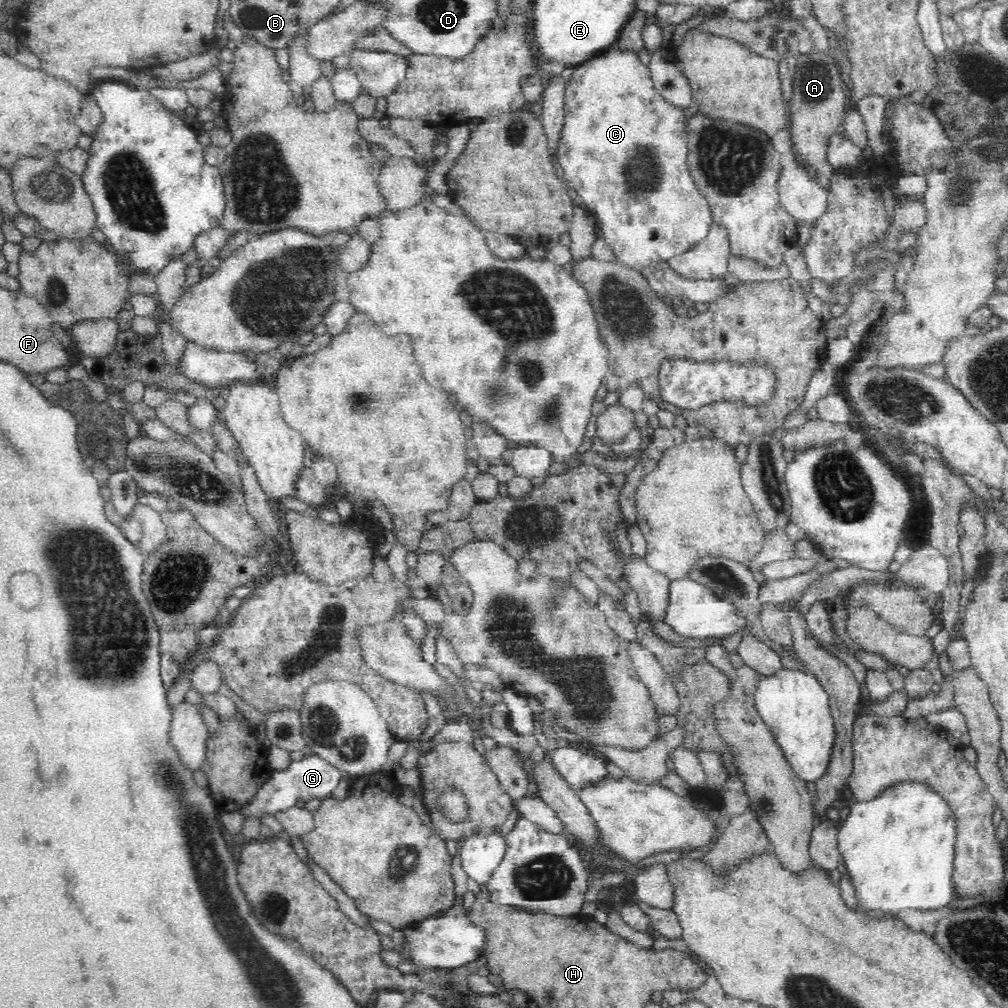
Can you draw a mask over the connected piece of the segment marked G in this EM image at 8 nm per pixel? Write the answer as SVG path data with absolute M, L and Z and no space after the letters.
M304 755L301 760L291 761L286 770L274 770L272 778L257 790L254 798L251 798L247 804L246 810L239 811L240 816L244 818L244 822L248 822L248 818L254 818L260 822L264 814L275 816L278 812L294 806L298 800L308 802L312 799L324 799L341 783L341 776L342 772L339 768L318 755Z

